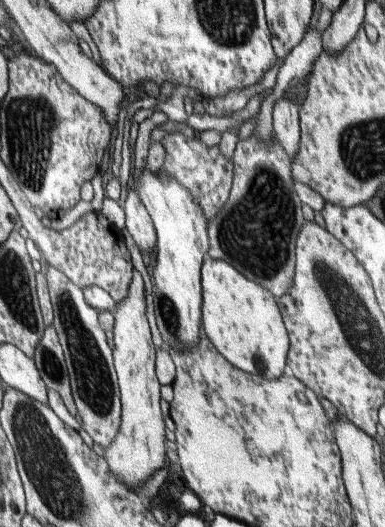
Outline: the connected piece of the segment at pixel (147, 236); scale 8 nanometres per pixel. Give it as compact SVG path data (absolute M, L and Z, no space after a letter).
M131 188L123 202L123 212L125 212L125 226L123 226L125 236L129 236L133 240L133 244L139 248L141 254L143 252L149 254L157 242L157 236L155 236L149 214L145 212L145 208L141 206L139 198L135 196L135 192Z

